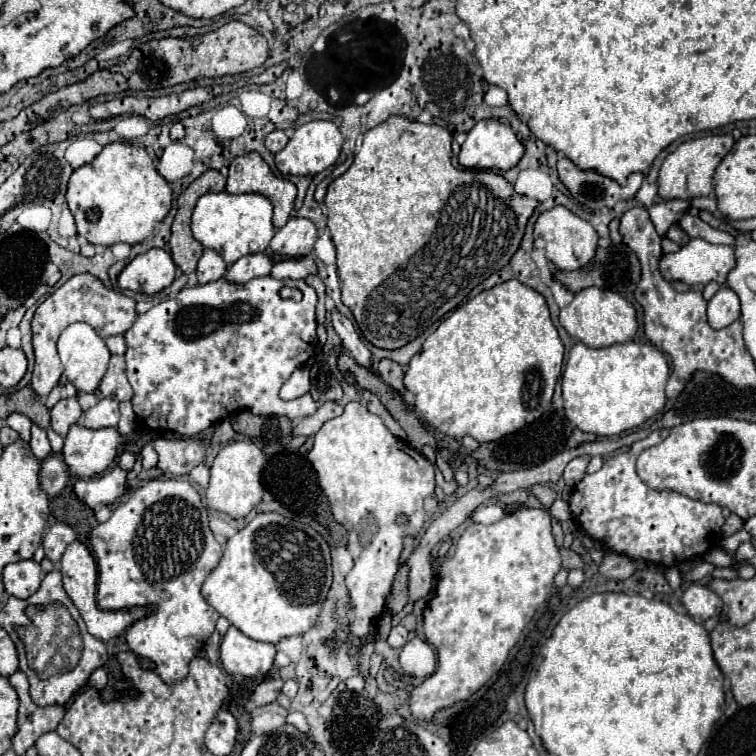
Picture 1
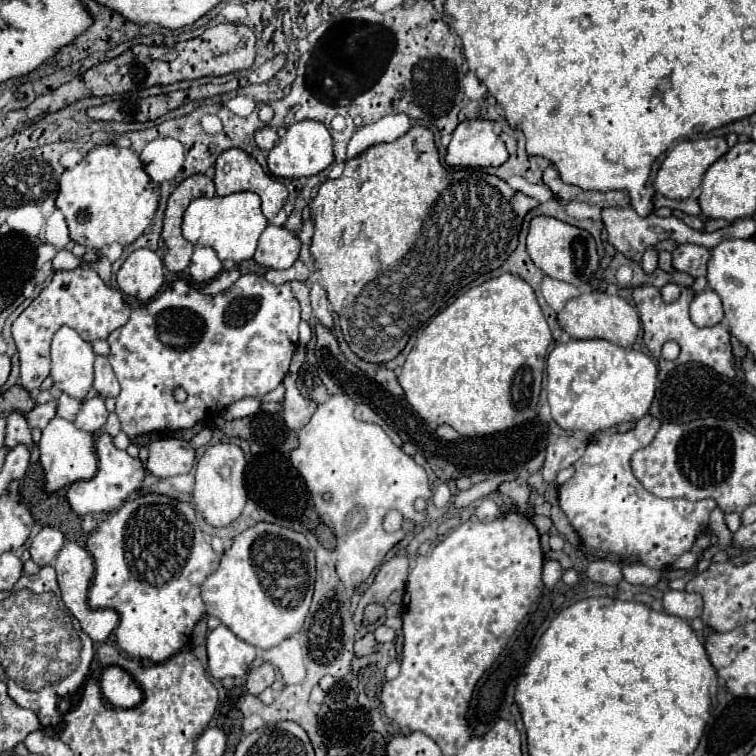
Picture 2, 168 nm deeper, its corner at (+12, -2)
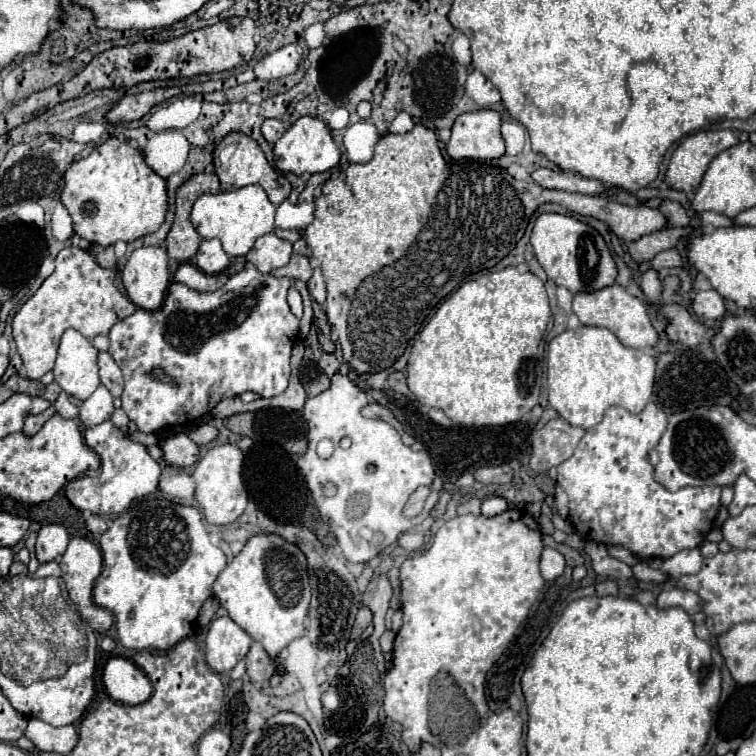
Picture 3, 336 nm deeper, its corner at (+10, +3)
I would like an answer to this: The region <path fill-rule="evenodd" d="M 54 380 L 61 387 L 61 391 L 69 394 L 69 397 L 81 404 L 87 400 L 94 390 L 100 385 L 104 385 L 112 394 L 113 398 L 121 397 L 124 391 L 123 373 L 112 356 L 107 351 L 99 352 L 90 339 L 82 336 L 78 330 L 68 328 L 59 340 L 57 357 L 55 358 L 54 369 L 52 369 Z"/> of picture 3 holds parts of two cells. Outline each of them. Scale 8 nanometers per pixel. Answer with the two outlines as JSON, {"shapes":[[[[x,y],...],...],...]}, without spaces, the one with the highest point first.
{"shapes":[[[[68,328],[59,340],[52,374],[61,391],[81,404],[101,385],[97,356],[99,350],[78,330]]],[[[107,351],[99,352],[97,356],[97,365],[99,368],[99,378],[101,385],[112,394],[113,398],[121,397],[124,391],[123,373],[112,356]]]]}

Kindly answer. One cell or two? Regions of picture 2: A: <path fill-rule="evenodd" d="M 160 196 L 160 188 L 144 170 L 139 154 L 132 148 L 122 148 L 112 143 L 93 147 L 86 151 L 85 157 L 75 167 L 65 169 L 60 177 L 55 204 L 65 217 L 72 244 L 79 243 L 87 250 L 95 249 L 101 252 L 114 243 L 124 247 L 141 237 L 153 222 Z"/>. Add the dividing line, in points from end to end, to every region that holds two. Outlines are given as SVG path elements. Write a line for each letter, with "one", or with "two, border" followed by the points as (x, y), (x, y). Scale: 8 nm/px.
A: one

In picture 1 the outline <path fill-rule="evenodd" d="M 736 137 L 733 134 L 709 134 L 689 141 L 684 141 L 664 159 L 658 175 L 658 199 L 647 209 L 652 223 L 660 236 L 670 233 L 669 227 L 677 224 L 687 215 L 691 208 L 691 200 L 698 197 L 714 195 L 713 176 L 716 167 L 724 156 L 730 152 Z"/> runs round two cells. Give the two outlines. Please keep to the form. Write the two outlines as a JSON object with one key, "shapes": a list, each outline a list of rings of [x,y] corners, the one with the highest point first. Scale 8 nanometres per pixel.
{"shapes":[[[[709,134],[689,141],[684,141],[664,159],[658,175],[658,199],[683,199],[691,202],[698,197],[714,195],[713,176],[716,167],[724,156],[730,152],[736,137],[733,134]]],[[[657,199],[647,211],[658,234],[664,236],[670,233],[669,227],[672,224],[677,224],[684,215],[687,215],[690,208],[691,202],[683,199]]]]}

